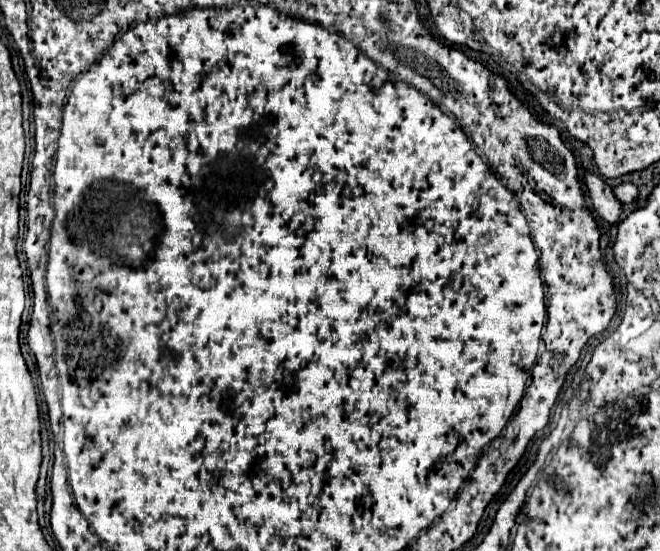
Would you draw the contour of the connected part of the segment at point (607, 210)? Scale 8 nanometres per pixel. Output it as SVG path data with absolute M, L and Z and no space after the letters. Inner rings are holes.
M585 174L585 184L589 188L595 212L609 224L615 224L623 212L623 204L615 198L611 186L607 186L605 180L597 174Z

